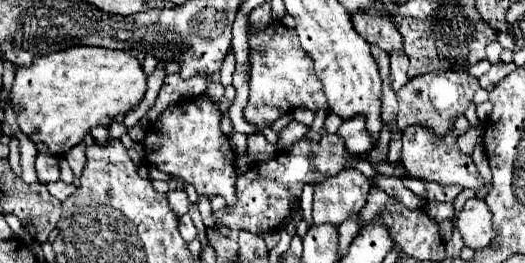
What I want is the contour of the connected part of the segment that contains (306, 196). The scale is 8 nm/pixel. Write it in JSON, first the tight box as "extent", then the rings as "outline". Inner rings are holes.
{"extent":[300,183,314,225],"outline":[[[308,183],[300,195],[302,201],[302,211],[304,211],[304,219],[308,221],[308,225],[312,225],[312,193],[314,193],[314,185]]]}

